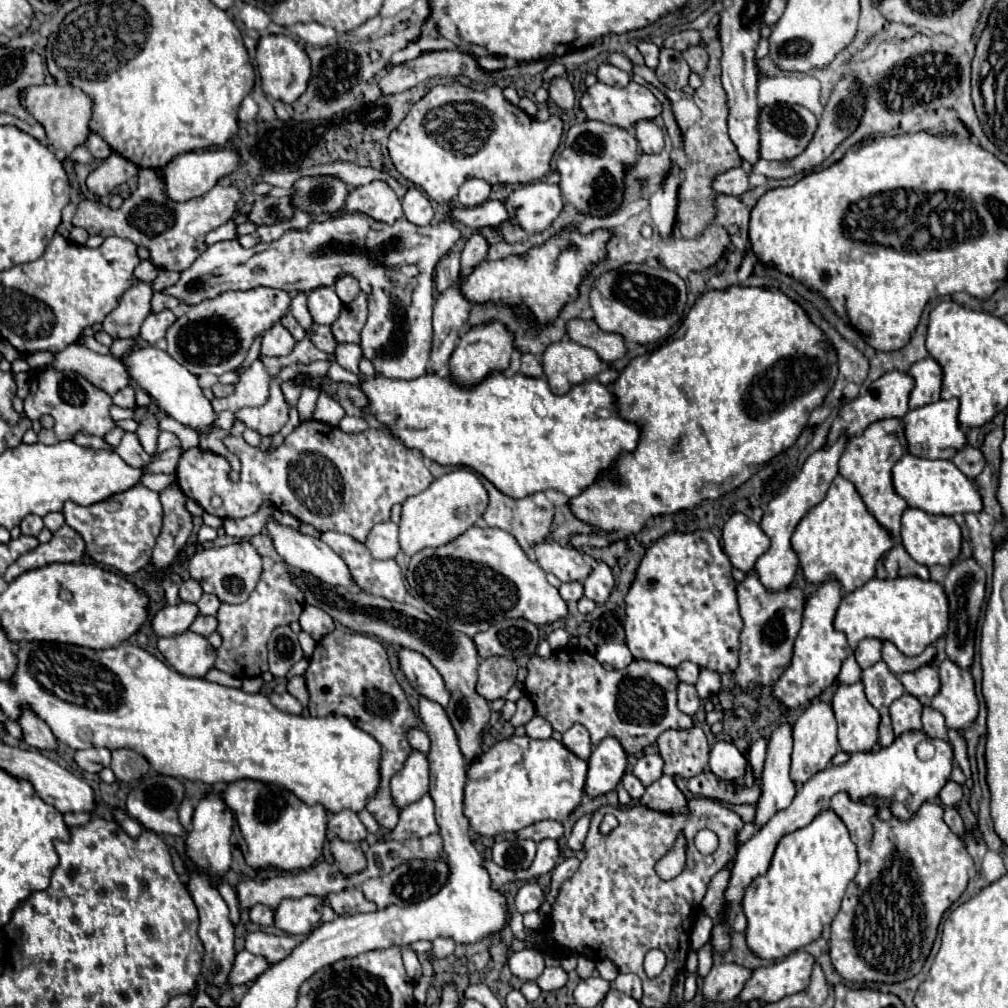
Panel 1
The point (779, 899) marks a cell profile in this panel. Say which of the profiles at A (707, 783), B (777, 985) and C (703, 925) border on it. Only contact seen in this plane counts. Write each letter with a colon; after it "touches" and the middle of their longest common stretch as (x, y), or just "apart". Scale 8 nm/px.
A: apart
B: touches (790, 953)
C: apart

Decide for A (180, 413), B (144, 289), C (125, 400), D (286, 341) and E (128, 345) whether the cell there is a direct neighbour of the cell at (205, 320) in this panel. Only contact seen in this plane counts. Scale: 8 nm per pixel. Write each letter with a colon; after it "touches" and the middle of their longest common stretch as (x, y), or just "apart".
A: touches (179, 363)
B: apart
C: apart
D: touches (271, 327)
E: apart

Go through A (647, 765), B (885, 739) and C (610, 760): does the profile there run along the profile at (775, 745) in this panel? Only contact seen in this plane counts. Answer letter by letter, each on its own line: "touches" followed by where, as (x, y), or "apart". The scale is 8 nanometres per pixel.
A: apart
B: apart
C: apart

